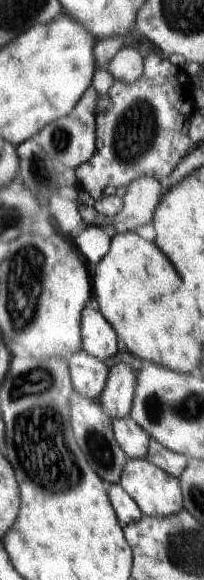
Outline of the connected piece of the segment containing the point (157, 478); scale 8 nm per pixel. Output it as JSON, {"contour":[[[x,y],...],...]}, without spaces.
{"contour":[[[127,459],[122,468],[119,484],[131,496],[143,515],[150,517],[168,517],[176,515],[184,508],[184,500],[178,478],[167,474],[158,466],[145,459]]]}

